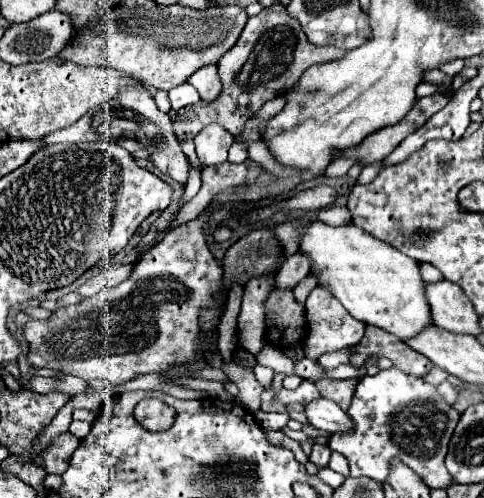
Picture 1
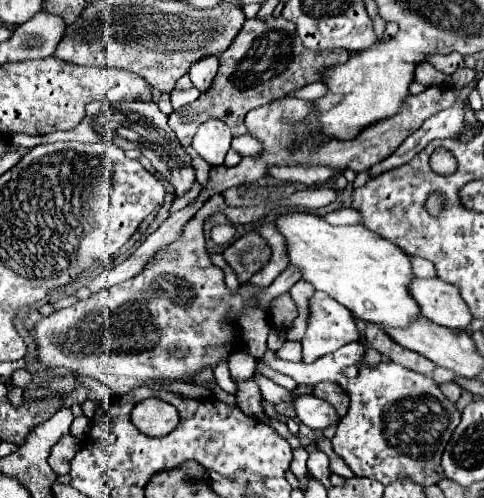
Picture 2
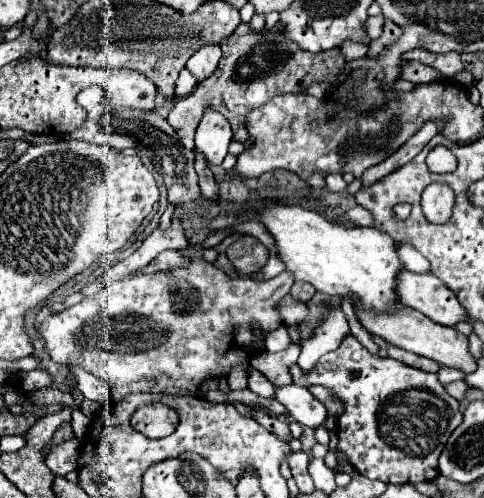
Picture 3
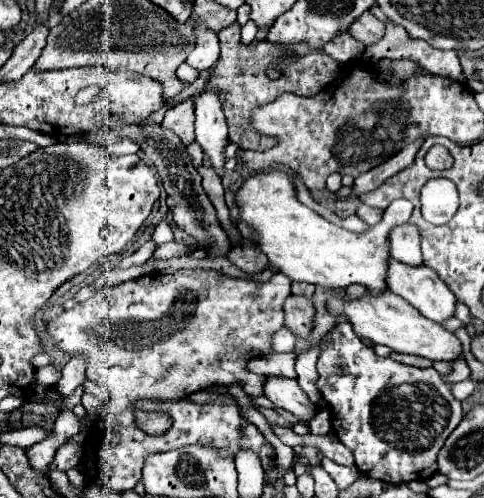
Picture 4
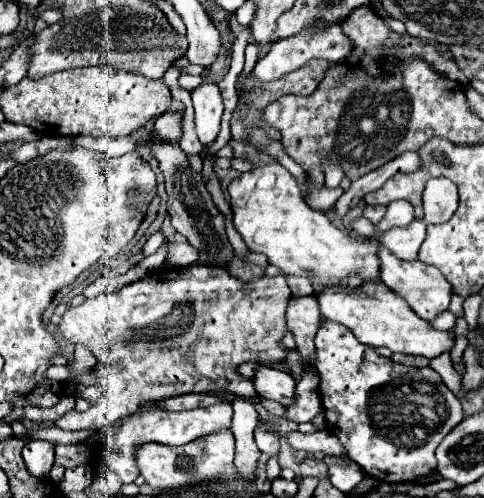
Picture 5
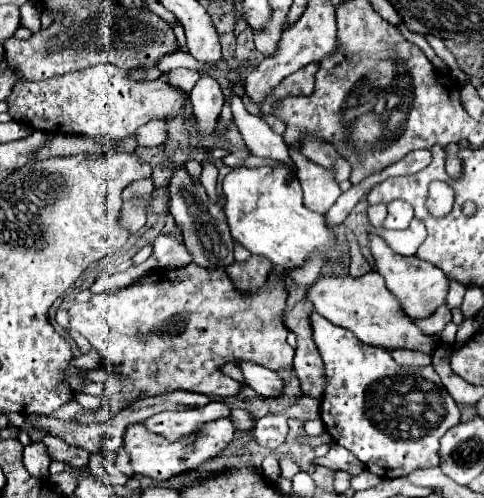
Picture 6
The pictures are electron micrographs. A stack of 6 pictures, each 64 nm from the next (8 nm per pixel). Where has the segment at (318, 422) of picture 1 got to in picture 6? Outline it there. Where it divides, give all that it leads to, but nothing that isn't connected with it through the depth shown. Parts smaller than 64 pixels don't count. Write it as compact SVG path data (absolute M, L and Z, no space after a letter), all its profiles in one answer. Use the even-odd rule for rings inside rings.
M238 362L244 374L244 382L254 388L264 398L276 398L284 392L284 378L278 372L272 372L254 362Z

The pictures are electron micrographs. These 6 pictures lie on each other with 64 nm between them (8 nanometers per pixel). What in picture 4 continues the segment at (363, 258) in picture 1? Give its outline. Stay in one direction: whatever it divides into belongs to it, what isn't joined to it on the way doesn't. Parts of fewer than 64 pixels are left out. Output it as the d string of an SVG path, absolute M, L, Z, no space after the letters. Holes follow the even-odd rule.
M264 170L248 178L236 194L236 202L240 206L240 234L246 238L252 236L282 274L298 282L310 282L332 290L362 284L370 294L386 290L386 272L392 258L388 242L390 230L398 224L406 224L412 214L412 202L394 200L376 226L366 232L350 232L304 206L296 198L290 178L280 170Z

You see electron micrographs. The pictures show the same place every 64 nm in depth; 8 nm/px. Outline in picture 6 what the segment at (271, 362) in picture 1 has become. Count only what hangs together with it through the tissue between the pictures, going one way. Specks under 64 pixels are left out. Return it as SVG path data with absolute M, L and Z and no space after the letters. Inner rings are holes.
M312 314L312 332L318 352L324 362L326 386L320 400L320 418L326 424L328 434L346 450L350 450L368 472L378 478L402 478L416 468L434 468L438 460L440 438L460 422L460 406L448 394L432 366L408 368L392 360L390 352L384 348L374 348L362 344L352 332L324 320L320 314Z

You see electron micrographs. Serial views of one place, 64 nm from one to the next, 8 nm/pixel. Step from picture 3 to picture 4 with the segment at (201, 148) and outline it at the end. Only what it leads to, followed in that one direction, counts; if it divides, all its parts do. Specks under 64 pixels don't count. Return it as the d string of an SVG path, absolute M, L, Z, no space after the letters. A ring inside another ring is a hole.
M204 92L196 98L196 142L208 154L215 169L224 166L228 126L216 92Z

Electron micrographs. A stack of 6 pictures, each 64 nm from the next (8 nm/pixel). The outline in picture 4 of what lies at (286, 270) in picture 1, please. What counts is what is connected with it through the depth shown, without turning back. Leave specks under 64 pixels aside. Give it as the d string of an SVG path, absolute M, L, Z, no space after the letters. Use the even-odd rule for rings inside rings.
M198 268L198 270L178 270L174 274L150 274L150 276L144 276L144 278L138 278L138 280L122 282L122 284L116 284L116 286L110 286L110 288L100 290L98 294L94 294L86 302L80 302L74 308L64 310L62 314L54 316L48 322L46 330L54 338L56 348L60 348L64 354L68 354L68 356L84 356L86 358L86 378L98 382L100 386L104 386L108 390L108 402L102 408L102 414L122 412L122 410L130 408L132 402L142 400L142 398L146 398L146 400L148 398L154 398L154 400L180 400L180 398L186 398L186 396L190 396L190 394L194 394L198 390L206 390L210 386L230 386L236 380L242 382L246 394L260 396L266 376L260 376L260 374L250 372L246 368L246 364L254 356L262 356L262 354L270 354L272 352L270 340L272 340L274 332L284 326L282 304L290 296L290 284L292 284L292 280L288 280L288 276L284 276L284 274L274 274L268 282L258 284L254 280L228 278L228 276L224 276L224 274L216 272L216 270L202 270L202 268Z

